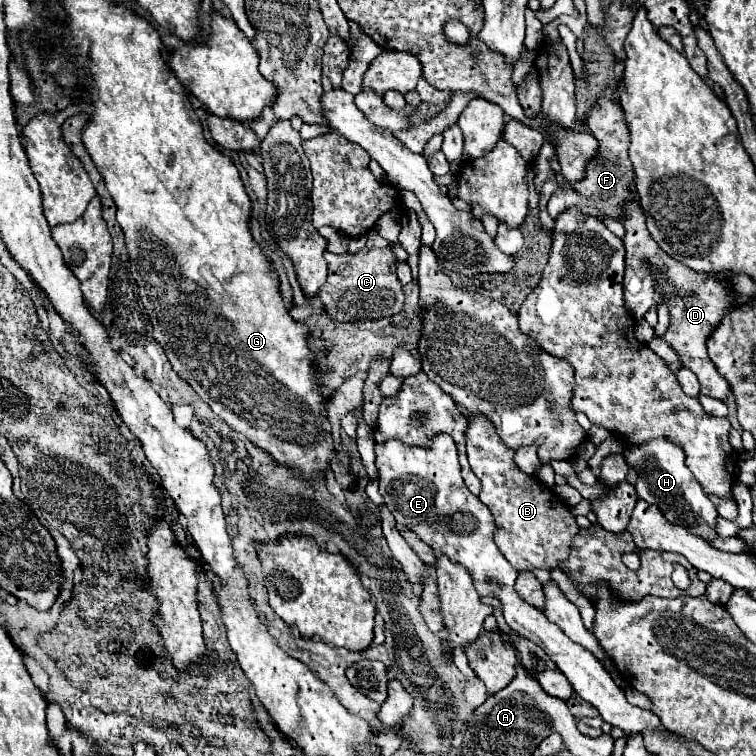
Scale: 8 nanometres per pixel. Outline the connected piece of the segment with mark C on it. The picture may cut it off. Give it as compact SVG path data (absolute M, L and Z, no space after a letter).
M389 247L371 251L361 249L355 255L335 255L325 251L325 259L329 265L329 275L325 285L319 289L319 299L335 321L365 321L401 313L403 289L395 273L395 255Z

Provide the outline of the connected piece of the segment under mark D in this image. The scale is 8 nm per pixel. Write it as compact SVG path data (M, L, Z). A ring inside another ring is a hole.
M635 199L629 201L625 207L627 217L623 219L623 227L627 231L623 243L627 249L625 255L625 279L623 279L623 297L625 307L635 319L641 319L651 305L665 303L669 307L671 325L665 333L665 341L675 349L679 359L685 367L689 367L699 383L701 393L719 401L725 401L729 393L729 383L717 373L715 365L711 365L707 351L705 351L705 337L717 327L717 321L721 321L721 315L729 311L733 301L733 291L725 283L725 275L707 275L707 273L693 273L687 265L673 261L667 253L659 249L659 245L649 237L649 231L645 227L645 215L635 203Z

